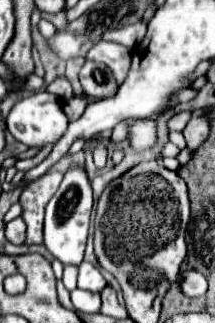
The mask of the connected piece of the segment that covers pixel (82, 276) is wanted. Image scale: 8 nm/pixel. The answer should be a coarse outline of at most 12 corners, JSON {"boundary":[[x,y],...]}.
{"boundary":[[80,264],[78,288],[100,292],[106,286],[100,270]]}

